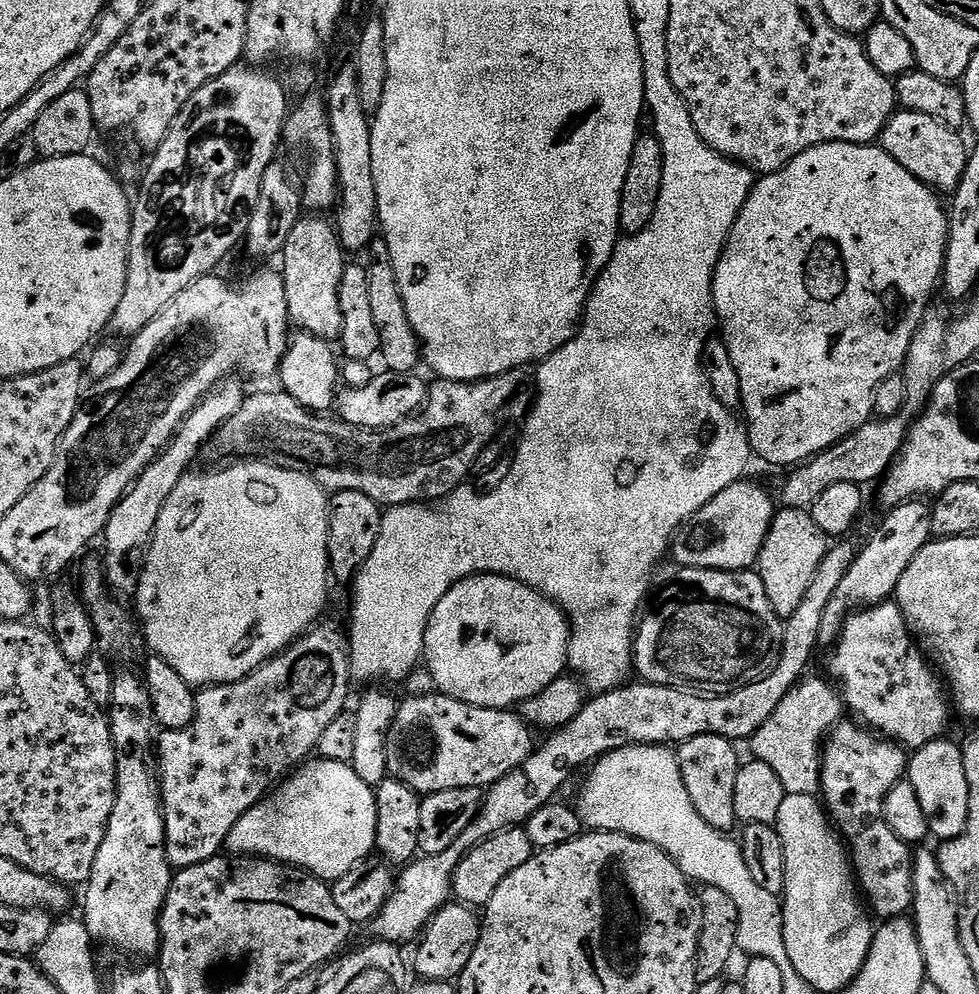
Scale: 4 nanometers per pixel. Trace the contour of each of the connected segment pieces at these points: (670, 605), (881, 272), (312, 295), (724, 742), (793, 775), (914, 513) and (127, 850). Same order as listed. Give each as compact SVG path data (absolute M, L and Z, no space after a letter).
M680 568L677 573L656 601L654 596L652 613L639 621L634 637L635 675L650 684L705 694L727 694L761 680L778 662L784 625L766 598L759 571Z
M819 144L798 154L798 158L782 166L782 170L761 175L753 183L752 193L746 198L730 230L716 267L712 279L712 301L716 307L719 335L726 350L730 350L734 370L738 370L738 382L742 382L742 416L744 412L748 440L757 457L761 456L768 464L799 466L873 419L878 386L903 369L910 342L920 329L920 323L929 315L928 303L938 292L942 280L944 257L948 254L949 213L945 205L944 208L940 205L939 199L936 189L926 187L906 170L906 166L898 166L898 162L894 162L883 148L872 144Z
M308 214L298 221L294 230L290 230L290 238L286 238L282 253L282 275L289 321L301 332L308 332L320 340L336 342L344 329L338 290L342 286L346 252L340 245L333 221L324 219L328 218Z
M702 734L702 738L690 738L679 745L678 759L682 770L682 782L686 786L686 794L690 794L690 802L694 802L694 810L702 814L705 822L710 822L718 834L731 833L738 821L734 814L734 782L738 779L738 770L742 757L736 753L737 745L731 740Z
M827 679L824 680L801 680L790 690L790 694L786 694L786 698L782 698L778 710L766 718L754 737L755 759L766 762L766 766L770 766L770 770L782 778L782 786L787 794L816 796L820 792L824 741L828 733L841 723L843 716L840 715L846 712L841 693Z
M923 499L908 500L883 513L884 521L872 532L872 537L856 553L856 560L850 566L842 586L834 590L830 606L826 606L826 615L822 618L820 642L824 646L835 645L849 615L861 608L891 601L896 595L898 582L906 574L906 566L914 562L918 550L922 550L932 535L932 504Z
M120 672L114 682L114 694L112 695L112 707L110 709L110 723L112 725L112 737L114 738L114 750L116 751L116 801L114 802L114 814L110 814L110 822L106 826L106 838L98 850L98 858L94 858L94 870L90 874L84 892L84 913L82 919L90 930L93 941L105 940L112 948L125 952L128 956L152 956L155 957L160 951L160 912L164 908L166 896L172 885L174 869L168 861L168 855L164 849L164 809L160 798L160 777L158 775L158 752L154 747L154 732L157 727L156 717L152 715L152 703L148 686L139 675L132 672Z

